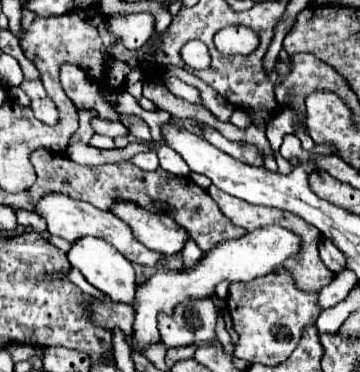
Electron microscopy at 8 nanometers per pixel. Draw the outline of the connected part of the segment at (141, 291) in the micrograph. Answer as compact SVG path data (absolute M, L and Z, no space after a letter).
M262 226L240 238L218 242L214 248L204 252L204 256L190 268L156 270L156 274L152 274L148 280L138 284L136 288L136 300L134 300L136 316L134 316L134 334L132 334L134 350L144 352L146 346L160 342L160 330L158 330L160 312L172 314L172 310L176 310L176 306L186 300L194 302L194 300L212 298L220 282L228 282L228 284L252 282L260 276L274 272L278 266L298 256L300 252L302 252L302 238L298 238L298 234L282 226Z

